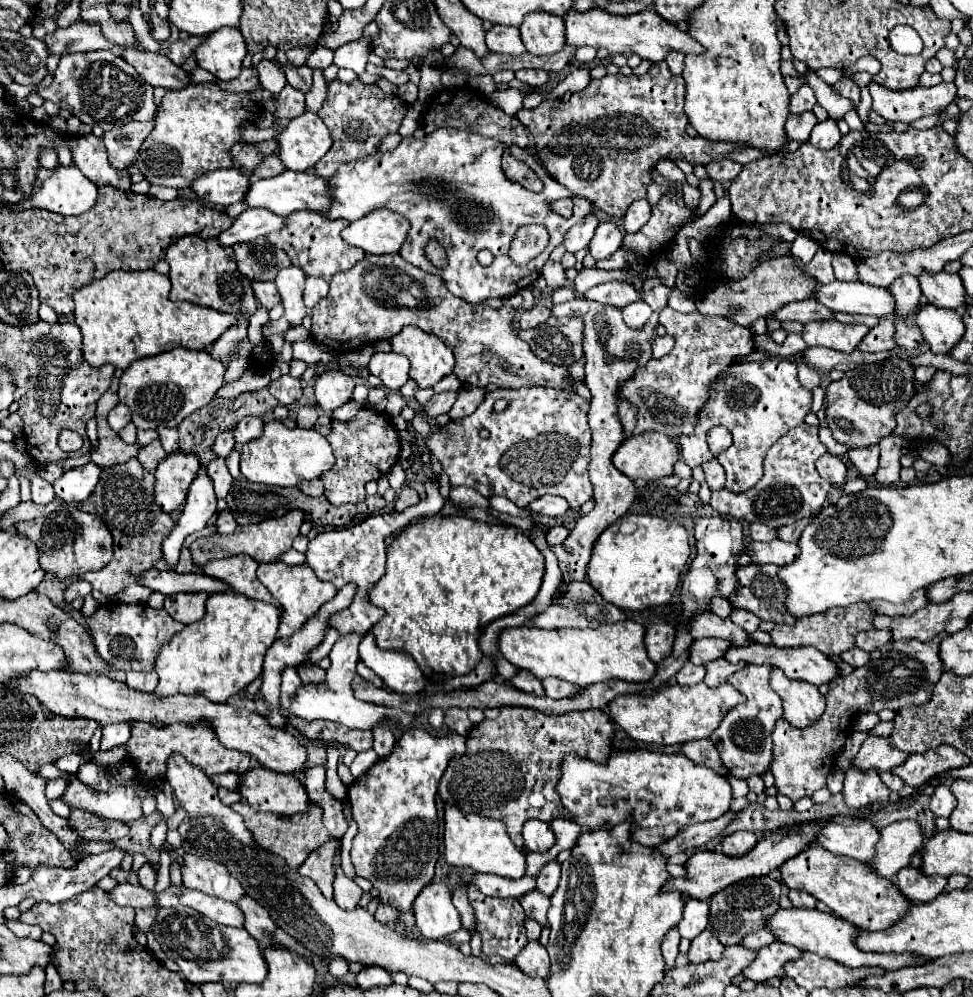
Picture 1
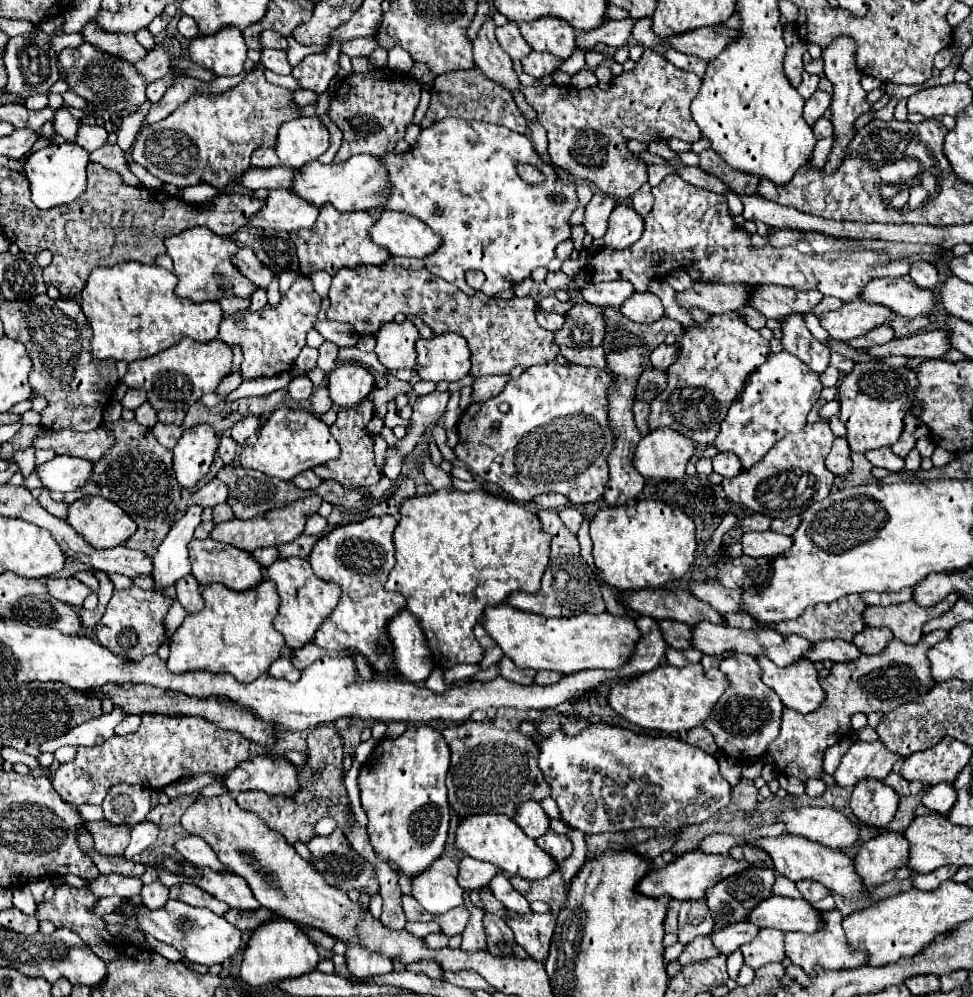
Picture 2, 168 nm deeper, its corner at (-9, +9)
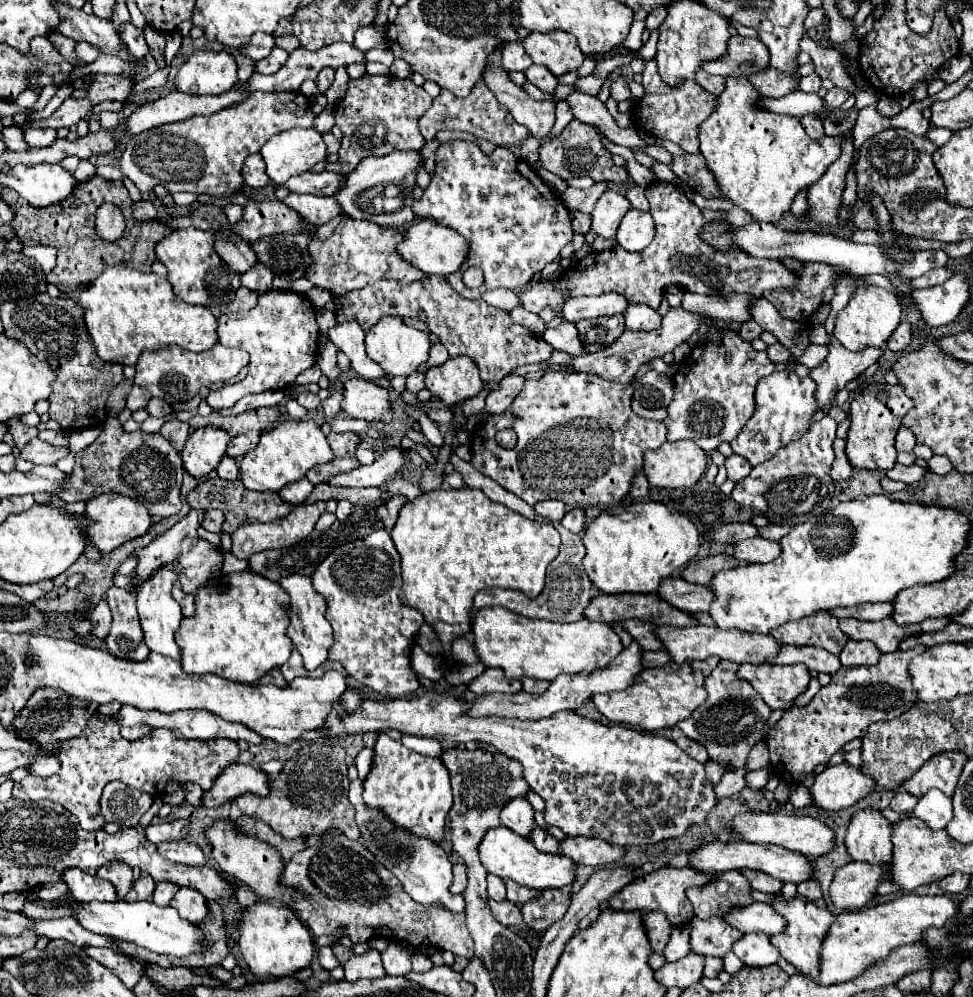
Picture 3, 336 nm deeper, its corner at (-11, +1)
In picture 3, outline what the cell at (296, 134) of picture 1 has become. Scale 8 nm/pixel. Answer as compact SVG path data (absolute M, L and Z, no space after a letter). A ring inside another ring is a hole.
M296 127L270 137L260 155L270 181L284 185L290 177L310 171L318 161L326 161L326 145L316 129Z

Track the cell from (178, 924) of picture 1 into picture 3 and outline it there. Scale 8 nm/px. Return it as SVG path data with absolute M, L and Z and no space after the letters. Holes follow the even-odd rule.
M62 895L54 901L50 901L50 905L52 907L70 907L74 911L74 919L78 921L78 925L82 925L84 929L88 929L92 933L112 937L112 939L120 939L120 941L130 941L130 943L146 947L154 953L186 957L190 953L202 953L206 949L206 945L202 943L202 933L192 921L180 919L176 909L158 907L152 901L134 901L134 903L128 903L128 901L110 901L110 903L90 901L90 903L76 903L76 901L70 901L68 895Z

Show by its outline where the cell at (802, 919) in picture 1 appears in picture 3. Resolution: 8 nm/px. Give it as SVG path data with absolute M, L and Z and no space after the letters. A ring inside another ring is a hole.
M752 903L752 905L746 905L744 909L732 909L732 911L734 913L728 913L728 917L724 919L740 933L762 931L766 935L776 935L786 927L784 917L776 915L768 903Z

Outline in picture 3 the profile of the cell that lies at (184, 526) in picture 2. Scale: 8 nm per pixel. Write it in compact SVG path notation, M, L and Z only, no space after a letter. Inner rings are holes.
M164 565L160 567L140 589L138 589L138 599L136 599L136 607L138 607L138 617L140 617L140 625L144 631L144 643L148 645L148 649L152 653L160 653L166 657L172 657L176 661L180 661L180 647L174 641L174 631L178 629L180 621L182 621L182 613L180 613L180 605L172 599L170 589L176 583L176 569L174 565Z

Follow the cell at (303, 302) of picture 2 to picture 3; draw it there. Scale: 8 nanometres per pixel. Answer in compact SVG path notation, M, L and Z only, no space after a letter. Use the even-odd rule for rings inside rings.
M268 291L262 293L258 305L250 311L238 313L224 313L218 317L218 335L220 345L226 347L240 347L250 353L248 375L228 385L226 389L210 391L206 403L218 411L234 407L238 399L248 393L262 393L262 391L278 391L294 383L294 379L308 367L316 363L318 355L318 325L316 325L316 311L312 303L294 291Z

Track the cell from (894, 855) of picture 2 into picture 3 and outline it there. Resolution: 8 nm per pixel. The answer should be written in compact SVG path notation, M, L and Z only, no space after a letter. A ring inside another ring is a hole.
M856 861L838 867L828 891L832 905L846 911L856 911L864 907L876 893L876 887L882 877L880 869L882 869L880 865L868 865Z

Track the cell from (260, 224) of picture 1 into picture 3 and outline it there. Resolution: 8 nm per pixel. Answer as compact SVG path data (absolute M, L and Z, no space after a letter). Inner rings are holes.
M292 193L284 199L288 207L292 207L306 223L312 225L324 225L330 219L338 217L342 213L340 205L336 205L334 197L316 197L316 195L298 195Z

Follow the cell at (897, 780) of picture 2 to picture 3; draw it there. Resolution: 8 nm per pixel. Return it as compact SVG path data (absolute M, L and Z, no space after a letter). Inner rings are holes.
M898 789L896 797L890 801L890 809L896 813L912 813L912 809L916 807L916 801L918 797L906 793L904 789Z

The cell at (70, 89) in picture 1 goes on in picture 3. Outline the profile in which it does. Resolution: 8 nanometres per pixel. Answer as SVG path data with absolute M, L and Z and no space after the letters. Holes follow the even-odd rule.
M50 31L46 37L54 43L54 47L60 51L60 55L62 55L66 61L76 63L76 53L74 53L74 45L76 45L76 43L74 43L72 39L68 39L68 37L64 37L64 35L56 33L56 31Z

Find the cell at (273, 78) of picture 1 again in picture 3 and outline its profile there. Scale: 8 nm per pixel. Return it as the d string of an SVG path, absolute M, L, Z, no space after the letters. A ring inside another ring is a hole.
M274 47L268 57L256 61L254 71L256 71L256 73L264 73L264 75L276 73L276 71L286 63L286 59L288 59L288 53L286 53L284 49L280 49L280 47Z

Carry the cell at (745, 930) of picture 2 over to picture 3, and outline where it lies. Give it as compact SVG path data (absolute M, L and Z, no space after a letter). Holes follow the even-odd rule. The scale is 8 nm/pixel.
M694 917L688 927L692 929L692 945L690 951L698 955L722 957L732 949L732 941L740 939L740 931L730 927L722 917L698 919Z

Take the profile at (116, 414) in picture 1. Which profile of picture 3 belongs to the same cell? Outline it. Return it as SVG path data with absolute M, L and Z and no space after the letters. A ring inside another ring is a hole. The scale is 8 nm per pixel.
M134 385L134 387L132 387L132 391L130 391L130 395L128 395L128 403L126 403L126 407L128 407L130 411L144 409L144 407L148 405L150 397L152 397L152 395L150 395L150 393L148 393L144 387Z

